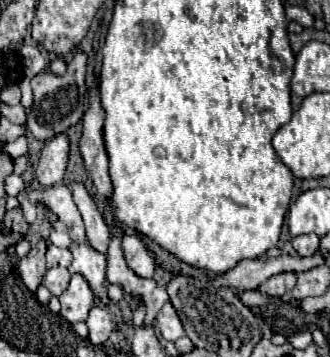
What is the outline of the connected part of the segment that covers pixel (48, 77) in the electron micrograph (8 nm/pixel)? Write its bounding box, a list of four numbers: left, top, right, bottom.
[27,52,87,140]

